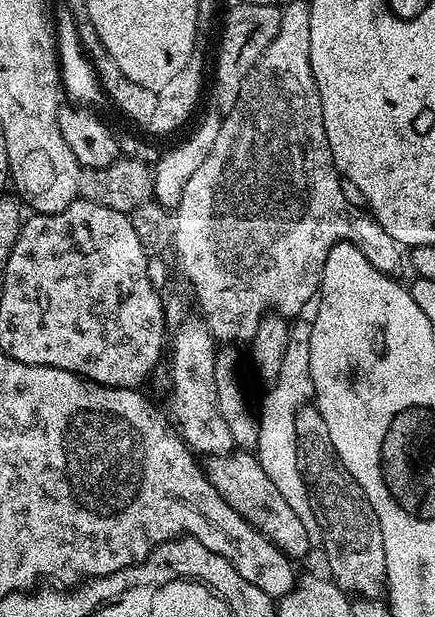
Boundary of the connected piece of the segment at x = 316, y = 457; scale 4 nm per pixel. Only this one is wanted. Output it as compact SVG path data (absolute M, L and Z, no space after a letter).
M304 407L297 415L298 462L306 487L316 510L316 525L322 529L322 549L326 552L329 576L343 593L355 598L381 598L386 593L384 535L380 535L380 519L364 495L364 487L352 479L352 471L340 463L336 447L328 435L328 423L316 407Z

